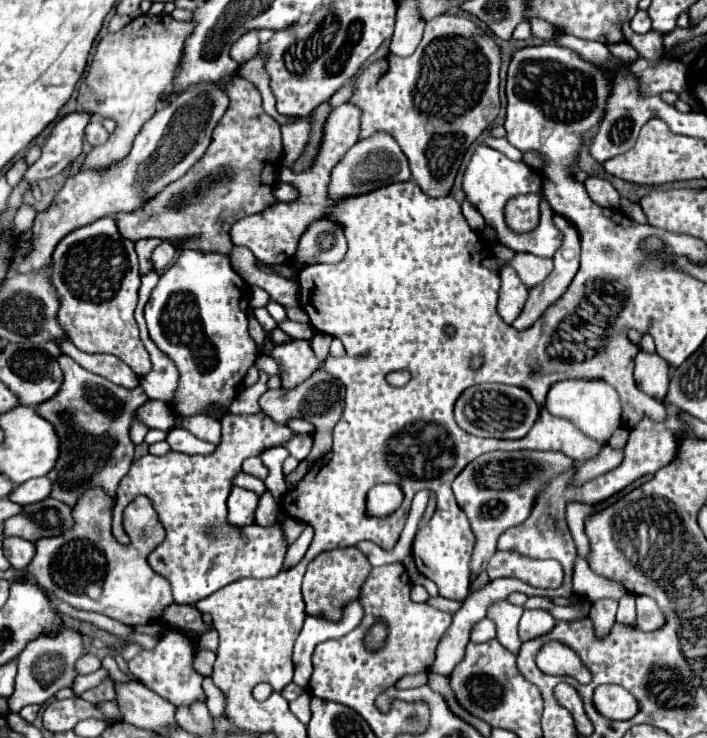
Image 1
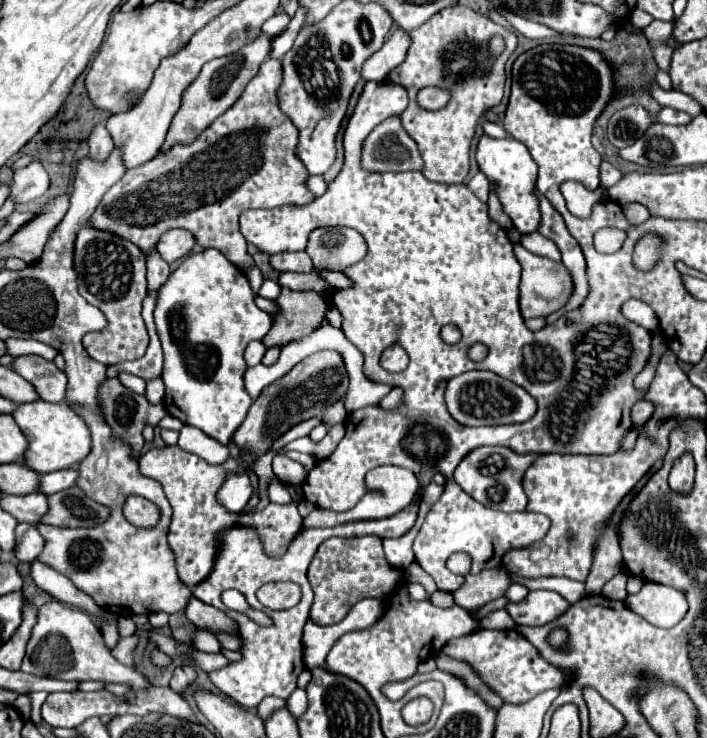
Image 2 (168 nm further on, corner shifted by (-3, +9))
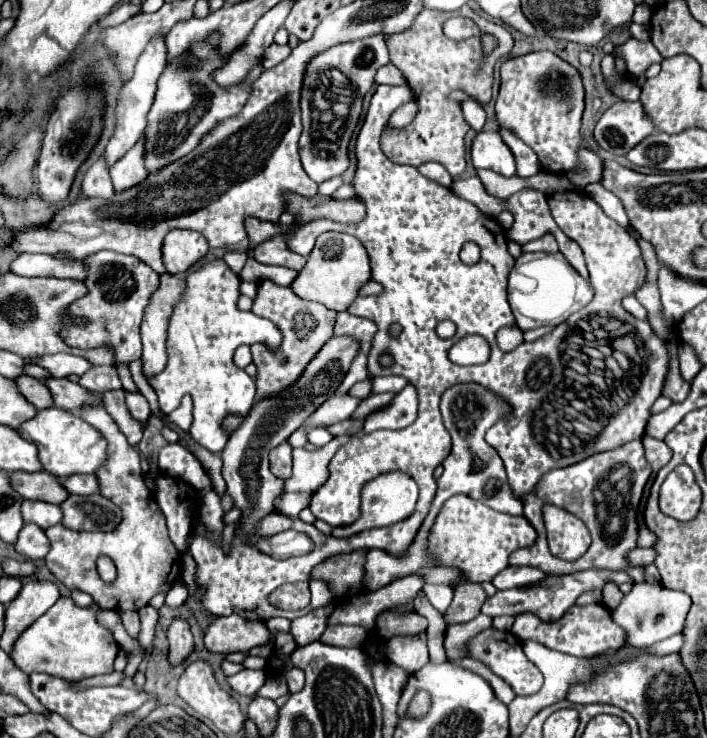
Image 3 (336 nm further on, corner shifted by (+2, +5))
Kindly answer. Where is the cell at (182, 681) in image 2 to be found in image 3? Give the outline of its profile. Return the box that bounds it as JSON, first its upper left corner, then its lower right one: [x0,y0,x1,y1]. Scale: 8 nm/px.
[168,618,194,666]

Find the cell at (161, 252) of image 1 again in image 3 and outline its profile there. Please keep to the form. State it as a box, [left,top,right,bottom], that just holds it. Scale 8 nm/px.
[162,230,208,274]

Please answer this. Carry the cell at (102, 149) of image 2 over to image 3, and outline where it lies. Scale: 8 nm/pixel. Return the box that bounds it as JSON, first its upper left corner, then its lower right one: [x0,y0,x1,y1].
[82,158,114,200]

